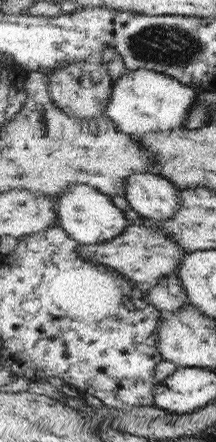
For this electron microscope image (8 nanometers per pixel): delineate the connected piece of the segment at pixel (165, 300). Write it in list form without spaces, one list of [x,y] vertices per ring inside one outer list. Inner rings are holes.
[[[179,276],[163,277],[158,285],[148,287],[148,292],[152,304],[156,304],[165,314],[175,313],[190,303],[184,282]]]

